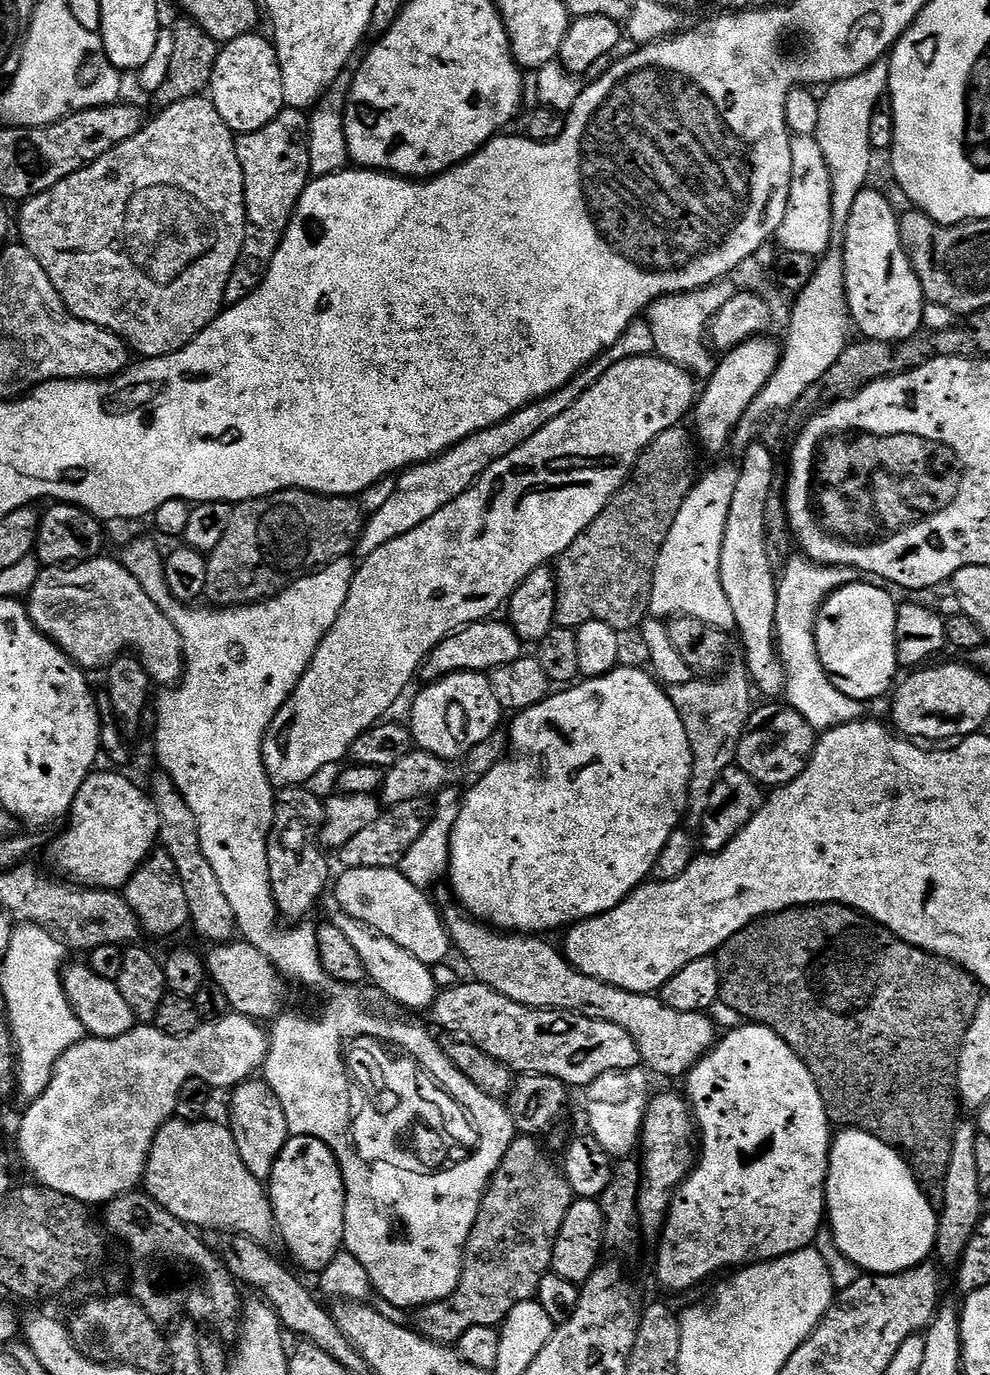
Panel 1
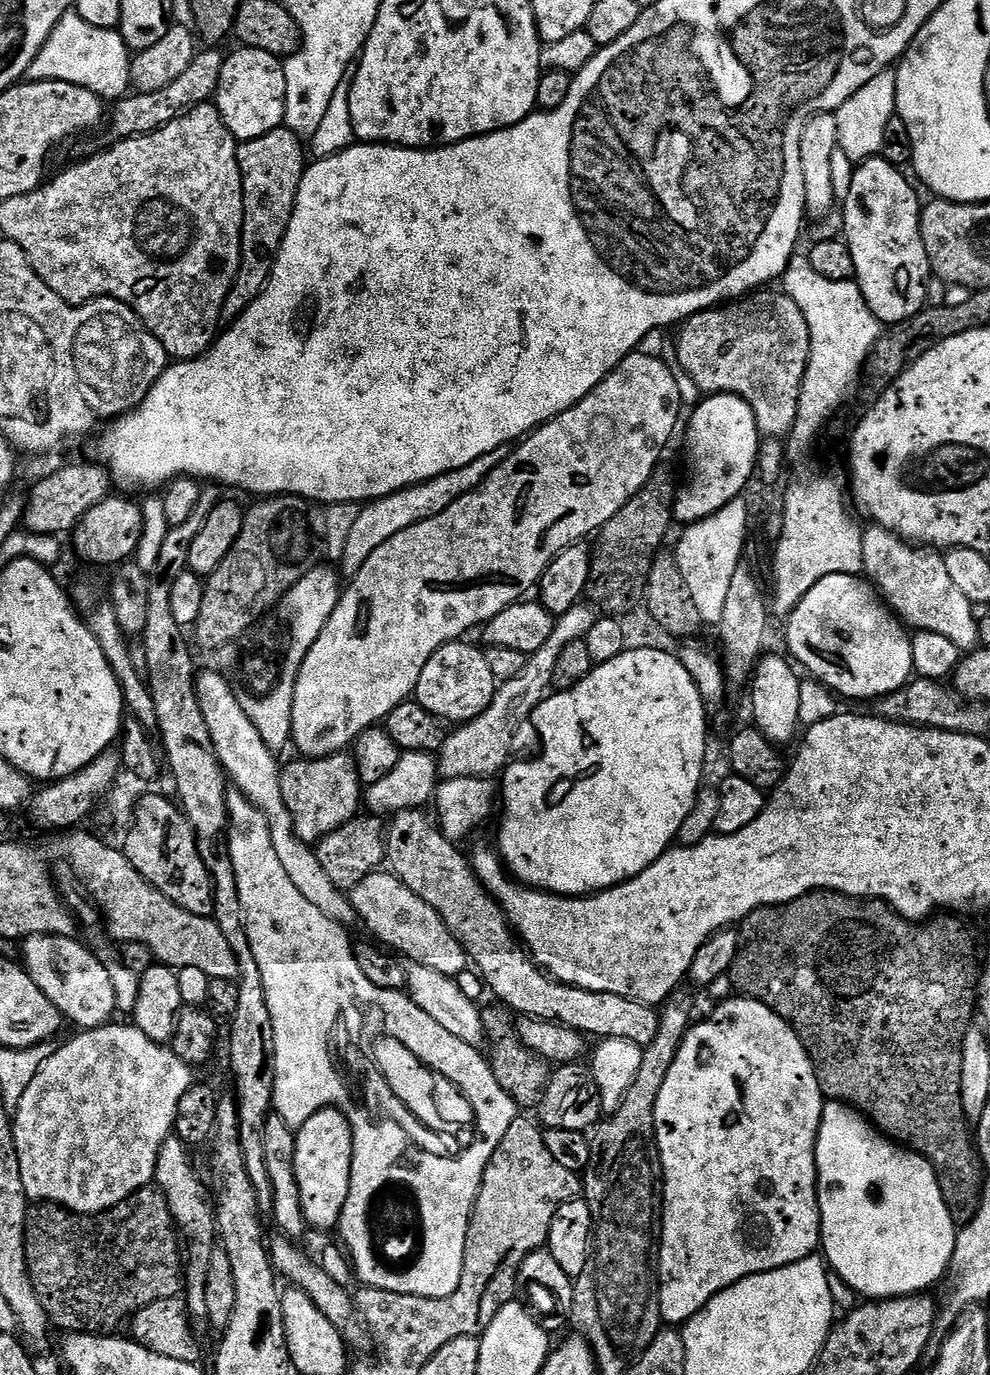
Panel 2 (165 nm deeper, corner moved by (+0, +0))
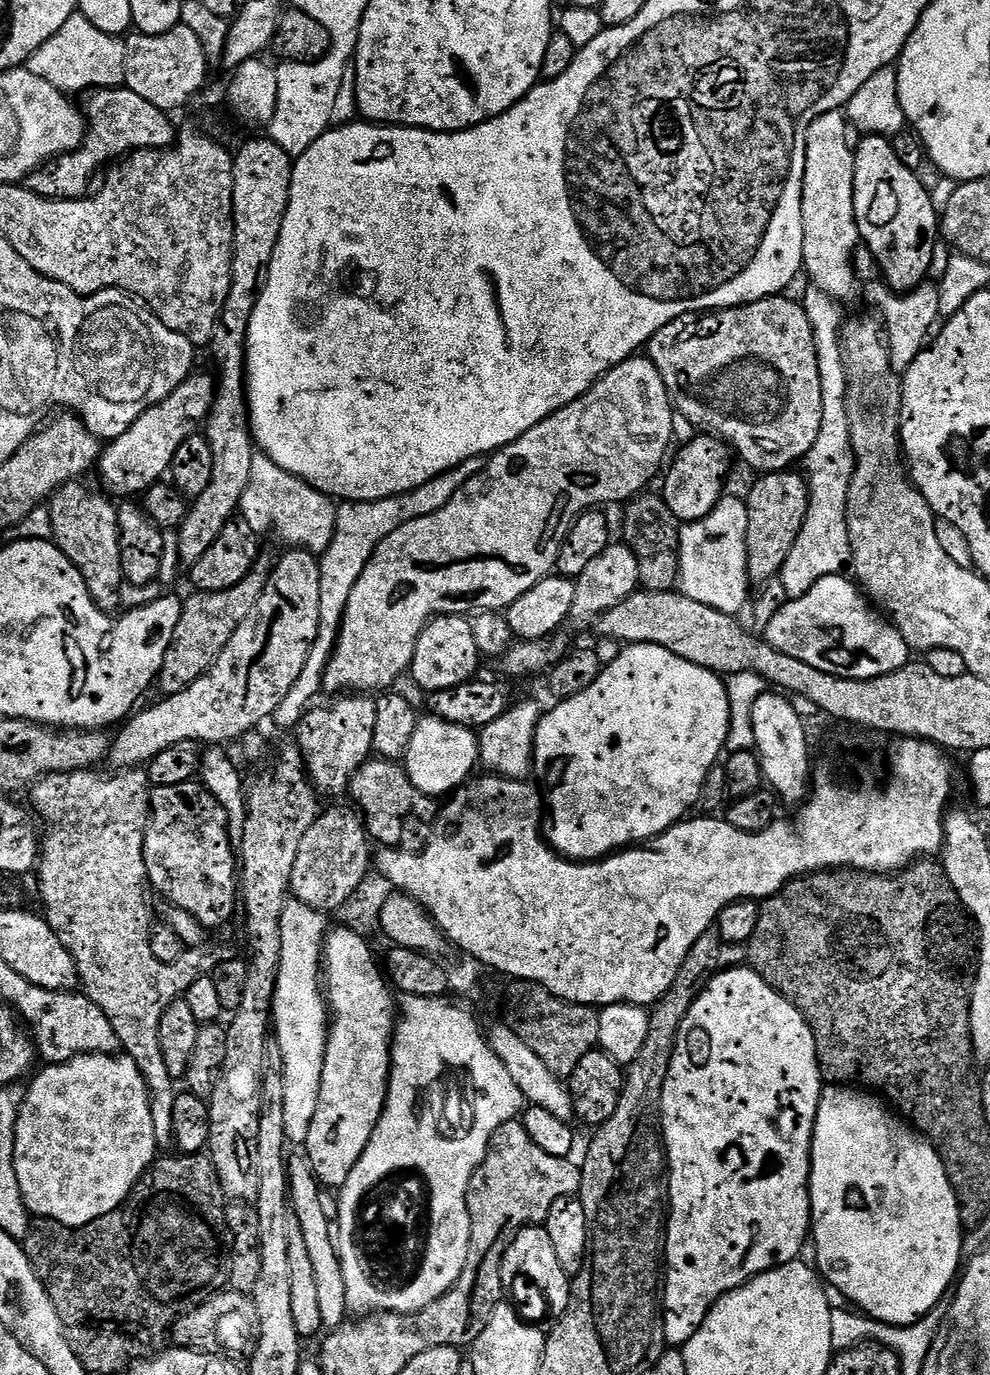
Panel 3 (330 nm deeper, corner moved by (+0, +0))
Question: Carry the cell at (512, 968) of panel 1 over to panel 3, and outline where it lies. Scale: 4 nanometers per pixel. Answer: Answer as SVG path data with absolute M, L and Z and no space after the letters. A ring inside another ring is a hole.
M379 758L368 759L354 774L351 796L351 803L358 809L369 837L380 846L403 845L404 835L408 832L408 819L411 816L416 820L422 819L427 812L434 811L437 804L433 797L422 794L422 790L410 782L403 763Z

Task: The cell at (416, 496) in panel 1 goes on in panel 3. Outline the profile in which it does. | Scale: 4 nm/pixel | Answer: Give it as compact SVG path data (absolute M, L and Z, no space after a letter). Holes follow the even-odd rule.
M477 458L467 460L454 470L410 490L406 494L392 496L388 500L373 500L371 502L344 502L336 509L336 530L334 538L327 550L319 557L320 581L322 582L322 606L320 607L320 625L318 638L314 638L314 646L310 646L310 654L306 658L306 666L302 666L302 674L298 674L298 682L290 686L290 694L278 702L278 710L270 717L271 723L280 728L295 729L304 715L313 707L316 695L321 695L324 686L324 671L326 670L332 651L336 648L336 640L340 637L340 624L344 621L346 604L362 578L362 572L376 553L376 548L398 526L406 522L414 522L414 518L422 518L426 514L434 514L470 482L484 468L485 461Z

